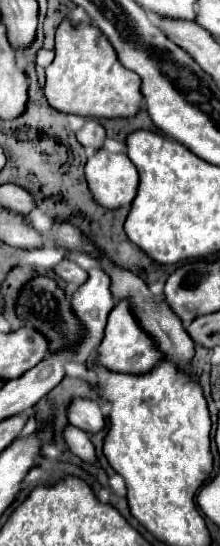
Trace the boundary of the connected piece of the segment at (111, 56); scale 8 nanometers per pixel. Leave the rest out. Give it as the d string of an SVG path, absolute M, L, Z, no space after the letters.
M63 20L55 34L55 60L45 70L47 82L43 86L45 98L51 108L65 112L65 114L77 114L85 118L131 118L141 112L141 78L133 74L131 70L123 68L115 50L93 24L79 24L71 26L69 20Z

